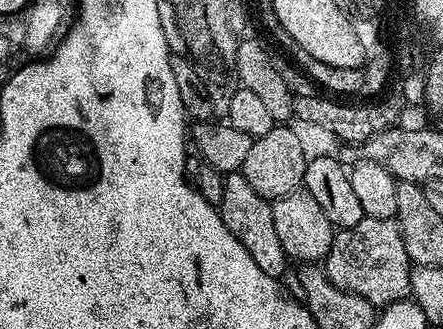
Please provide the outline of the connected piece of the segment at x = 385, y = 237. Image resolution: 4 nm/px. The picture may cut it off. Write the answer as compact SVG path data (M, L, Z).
M365 217L359 224L338 229L331 252L323 259L323 269L333 286L363 296L374 308L406 301L411 294L413 270L396 217Z

